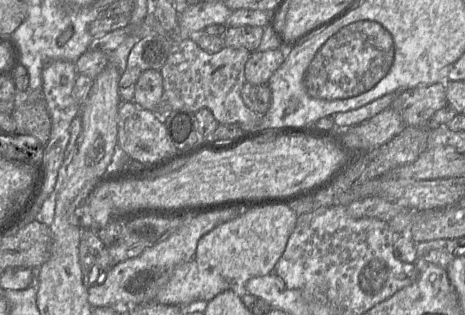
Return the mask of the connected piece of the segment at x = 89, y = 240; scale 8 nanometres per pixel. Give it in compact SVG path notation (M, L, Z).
M81 230L78 247L82 280L86 288L100 284L112 265L108 247L100 240L96 232Z

